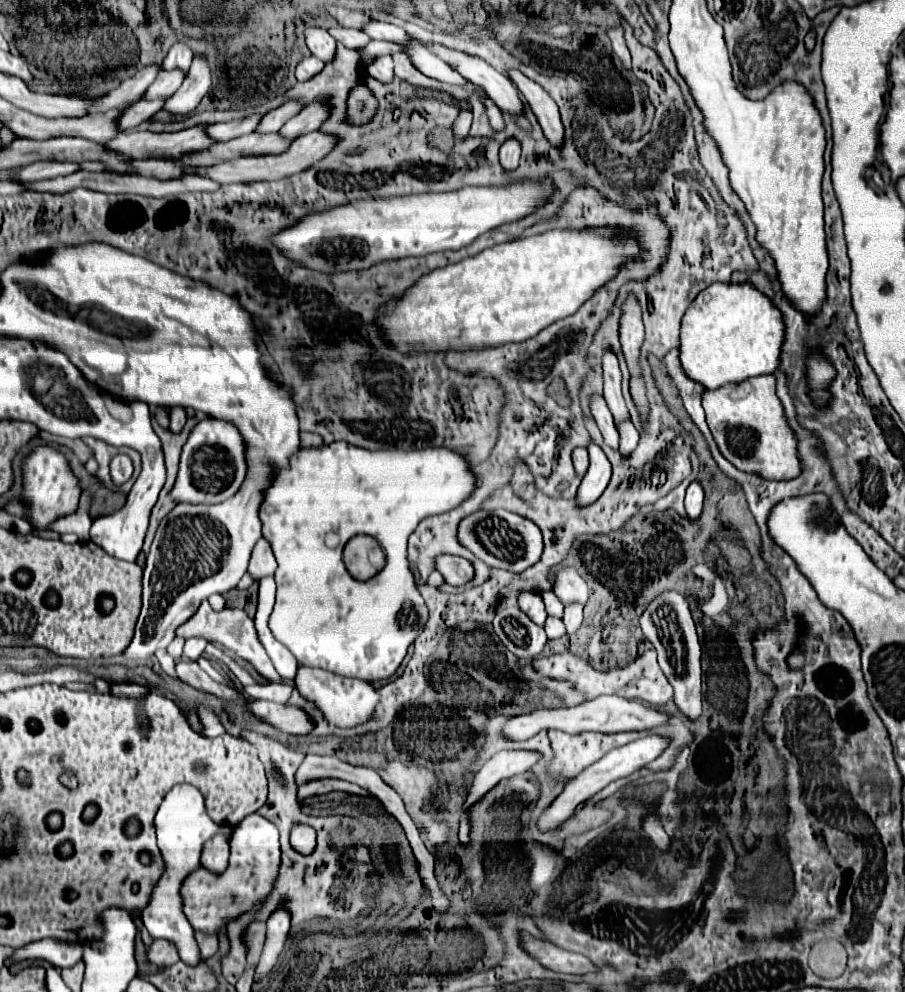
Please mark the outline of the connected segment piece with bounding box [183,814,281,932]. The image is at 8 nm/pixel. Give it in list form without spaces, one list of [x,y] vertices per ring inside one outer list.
[[[249,814],[233,828],[233,836],[229,840],[231,860],[229,868],[221,874],[209,874],[205,868],[199,868],[187,882],[183,884],[183,912],[195,930],[203,932],[219,932],[229,920],[235,916],[257,910],[261,902],[273,888],[273,880],[279,868],[279,832],[277,828],[259,814]]]

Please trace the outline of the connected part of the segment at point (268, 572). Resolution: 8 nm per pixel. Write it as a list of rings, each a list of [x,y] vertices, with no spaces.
[[[259,540],[253,548],[253,554],[251,554],[251,562],[249,562],[249,574],[259,580],[263,576],[273,576],[277,568],[277,562],[275,562],[275,556],[271,554],[271,548],[267,546],[267,540]]]

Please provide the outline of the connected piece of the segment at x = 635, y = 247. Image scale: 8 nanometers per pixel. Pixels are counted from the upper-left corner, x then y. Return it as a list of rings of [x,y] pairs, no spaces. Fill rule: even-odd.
[[[597,226],[581,230],[549,230],[545,234],[495,244],[473,258],[439,268],[423,276],[403,298],[389,302],[383,310],[383,330],[399,350],[423,346],[423,350],[471,350],[523,342],[557,320],[575,314],[601,286],[609,284],[627,262],[643,258],[643,246],[635,230],[621,226]]]

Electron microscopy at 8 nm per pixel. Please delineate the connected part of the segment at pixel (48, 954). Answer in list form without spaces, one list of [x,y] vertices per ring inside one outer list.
[[[43,938],[17,948],[5,958],[5,966],[13,966],[25,960],[47,960],[55,968],[71,968],[83,958],[83,944],[67,944],[55,938]]]

